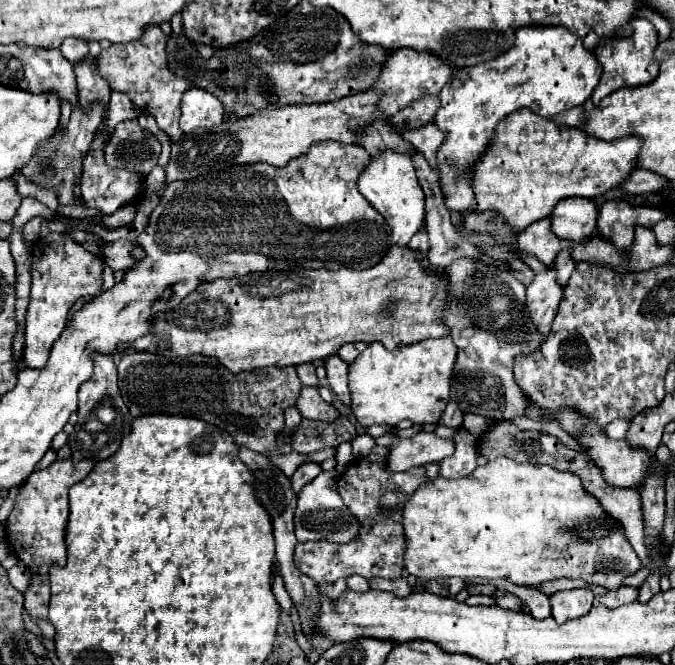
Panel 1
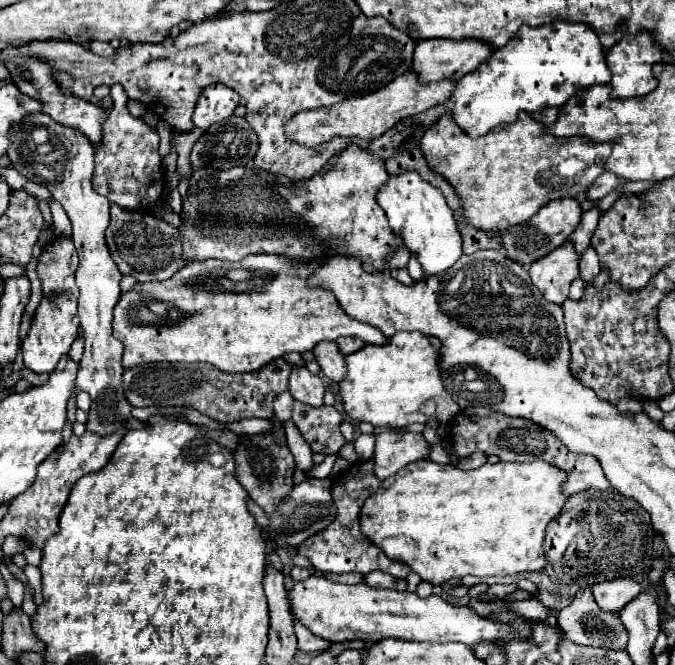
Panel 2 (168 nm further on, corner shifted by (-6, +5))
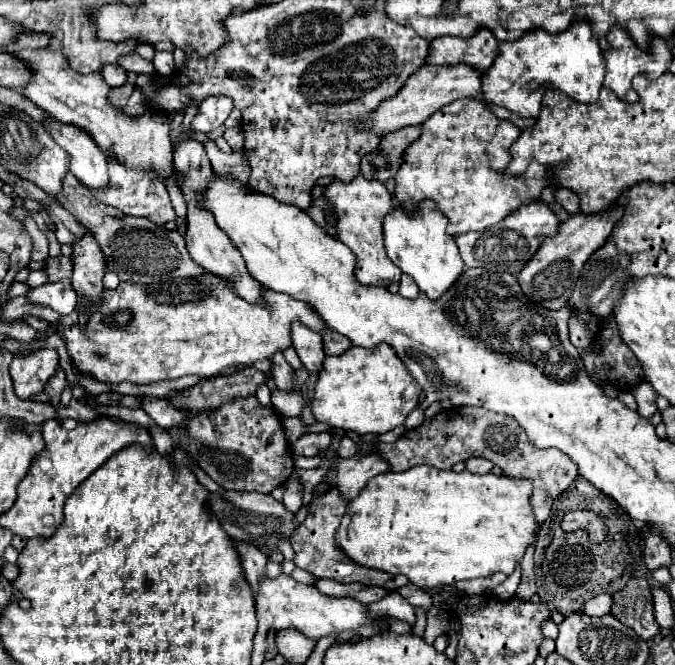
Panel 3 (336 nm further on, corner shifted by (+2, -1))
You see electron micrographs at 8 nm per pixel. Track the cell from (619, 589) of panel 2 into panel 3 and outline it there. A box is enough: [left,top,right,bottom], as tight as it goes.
[580,594,612,616]

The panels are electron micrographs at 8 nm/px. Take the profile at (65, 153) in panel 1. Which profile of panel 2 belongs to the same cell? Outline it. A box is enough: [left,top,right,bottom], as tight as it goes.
[8,114,132,436]

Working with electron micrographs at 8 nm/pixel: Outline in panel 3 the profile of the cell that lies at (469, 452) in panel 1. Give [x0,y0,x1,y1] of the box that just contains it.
[466,458,494,474]

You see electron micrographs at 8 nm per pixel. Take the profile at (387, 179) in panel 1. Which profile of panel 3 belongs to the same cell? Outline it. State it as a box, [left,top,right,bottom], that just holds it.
[384,202,464,300]

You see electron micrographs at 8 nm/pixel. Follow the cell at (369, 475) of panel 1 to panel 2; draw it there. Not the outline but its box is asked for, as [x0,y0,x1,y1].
[298,458,410,578]

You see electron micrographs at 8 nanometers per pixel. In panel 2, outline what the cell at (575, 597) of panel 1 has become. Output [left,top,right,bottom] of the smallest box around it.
[558,588,626,648]

